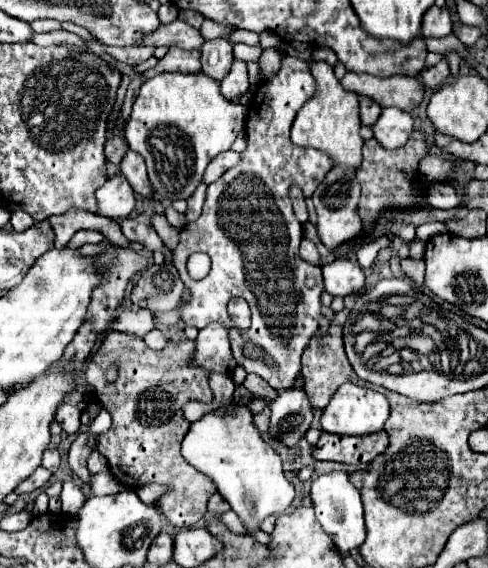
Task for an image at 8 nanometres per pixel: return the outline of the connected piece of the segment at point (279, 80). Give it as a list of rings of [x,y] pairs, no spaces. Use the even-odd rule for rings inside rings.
[[[284,57],[280,71],[258,85],[252,105],[248,107],[246,119],[246,133],[248,133],[248,147],[242,153],[242,161],[228,169],[218,181],[208,185],[204,211],[202,215],[184,227],[180,233],[180,243],[172,251],[174,253],[174,267],[178,269],[180,279],[192,291],[192,299],[182,303],[178,309],[182,311],[182,321],[187,326],[198,330],[214,321],[230,327],[230,343],[234,359],[240,367],[248,373],[256,373],[262,377],[272,389],[282,391],[290,389],[300,373],[300,355],[308,345],[312,333],[318,329],[318,315],[320,315],[320,293],[324,291],[322,283],[322,269],[310,265],[298,255],[298,245],[302,241],[302,225],[296,219],[290,203],[290,185],[292,183],[322,183],[326,173],[332,169],[330,155],[318,153],[318,149],[302,149],[290,141],[290,127],[298,113],[298,109],[314,95],[314,79],[310,75],[310,67],[306,61],[298,57]],[[204,251],[212,259],[212,271],[202,279],[194,281],[186,271],[186,261],[192,253]],[[312,275],[316,279],[316,287],[308,289],[304,285],[306,277]],[[240,295],[248,301],[252,309],[252,325],[240,333],[230,325],[230,315],[226,311],[228,301]]]

